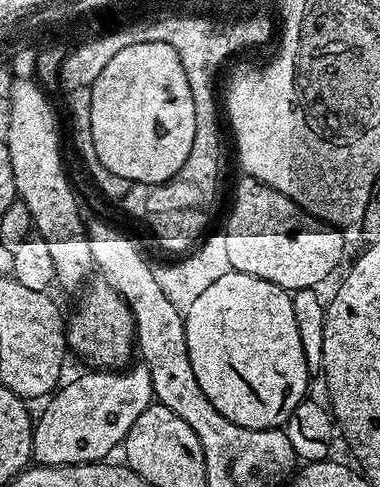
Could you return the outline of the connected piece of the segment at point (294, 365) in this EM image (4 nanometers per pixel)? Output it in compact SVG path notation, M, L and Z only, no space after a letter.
M230 271L225 274L223 278L218 279L217 282L209 286L209 290L198 295L197 300L185 309L185 317L189 362L191 362L193 366L193 375L197 378L198 385L204 390L206 397L209 398L213 406L215 406L229 422L236 423L237 426L253 429L278 429L280 426L286 425L289 414L293 414L295 407L308 395L307 379L309 379L305 354L301 350L301 334L297 334L297 321L293 319L291 293L273 282L265 282L261 278L253 278L253 274L241 274L240 272Z

